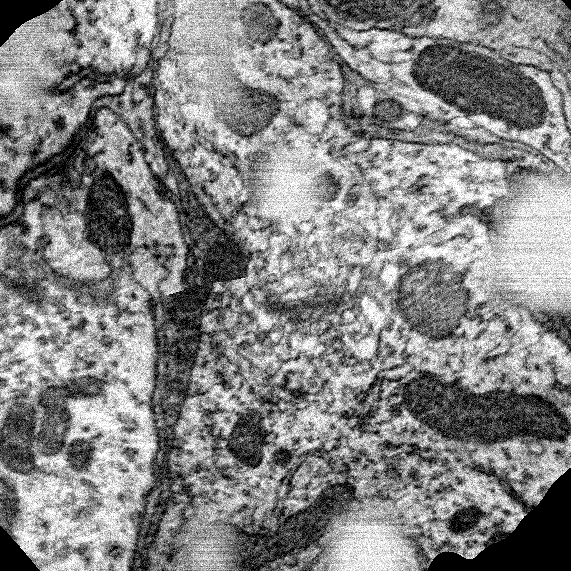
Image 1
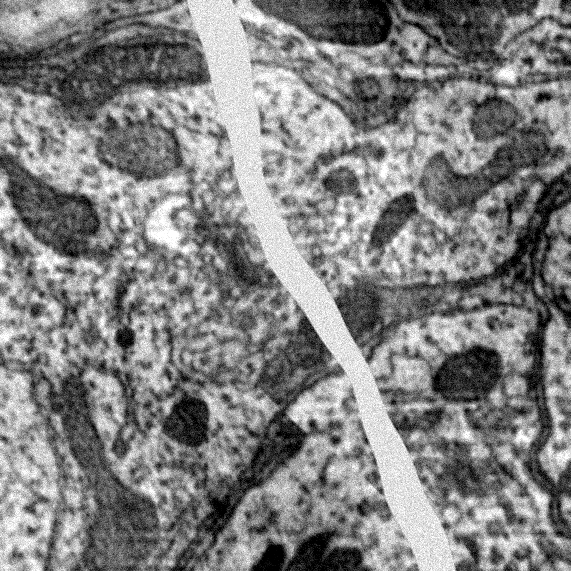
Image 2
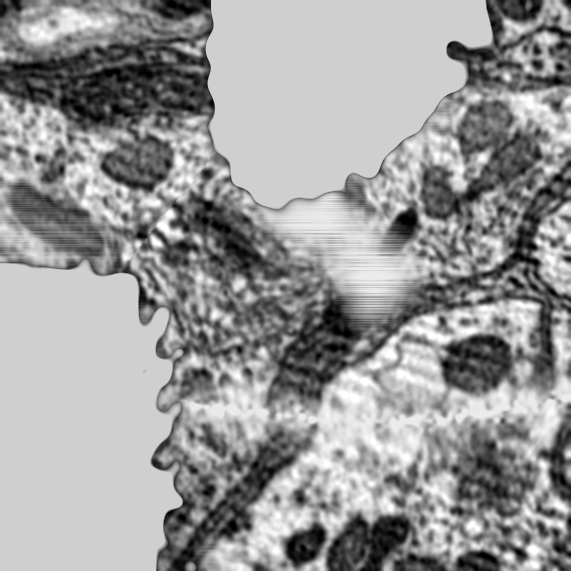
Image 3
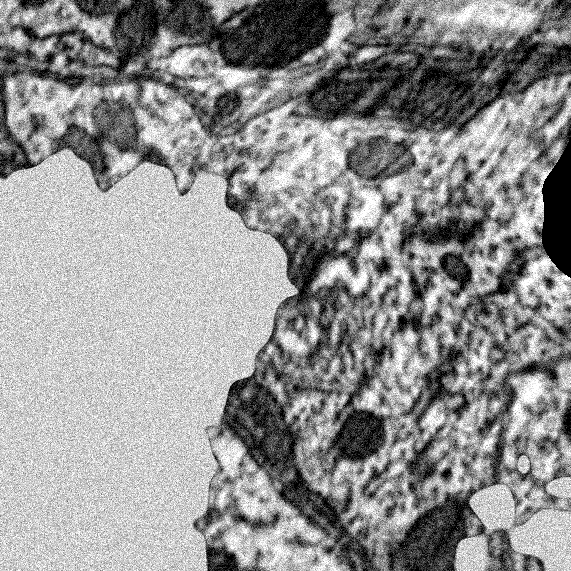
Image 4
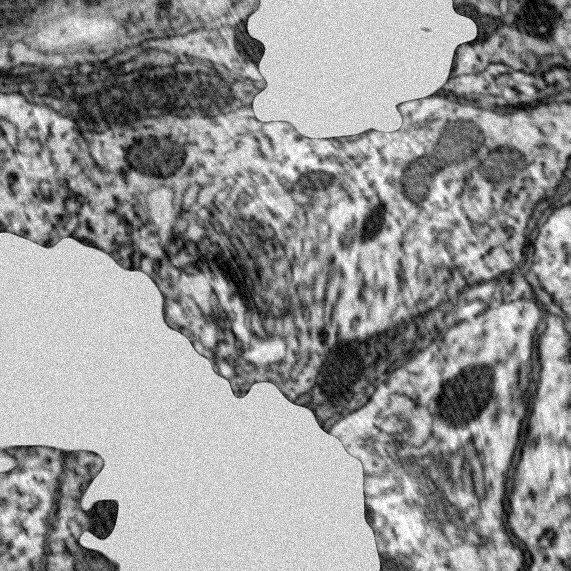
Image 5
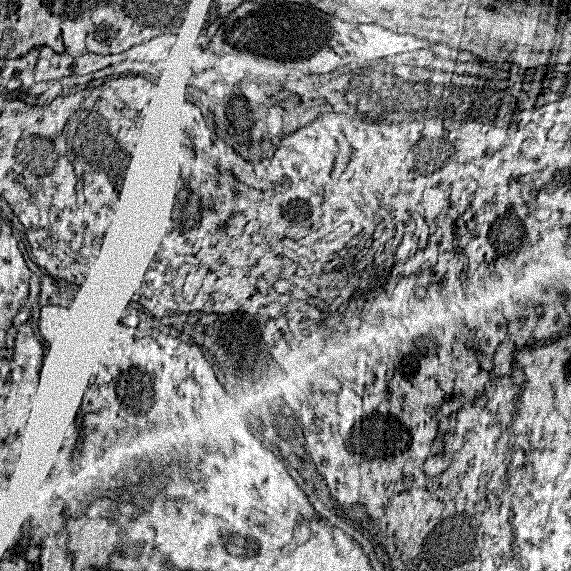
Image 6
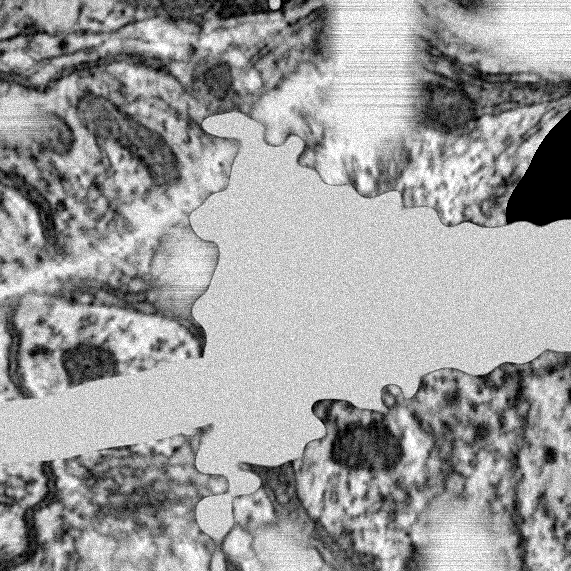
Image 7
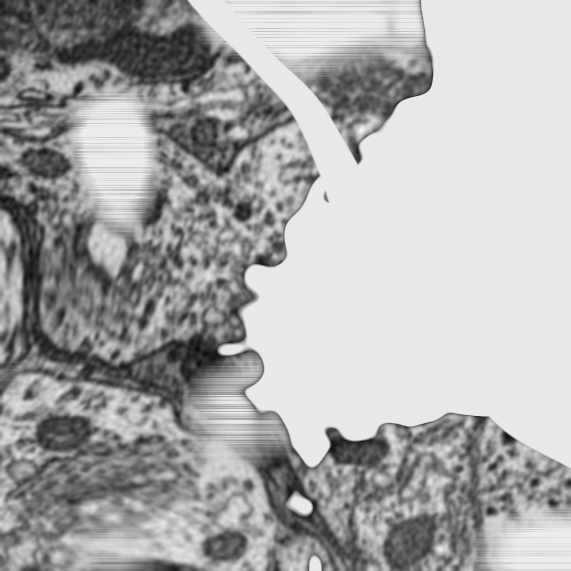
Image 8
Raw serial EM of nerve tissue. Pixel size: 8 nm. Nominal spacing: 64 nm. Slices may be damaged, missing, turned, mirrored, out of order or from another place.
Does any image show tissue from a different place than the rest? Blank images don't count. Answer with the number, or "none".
none

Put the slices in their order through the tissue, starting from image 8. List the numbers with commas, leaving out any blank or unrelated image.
8, 7, 6, 5, 4, 3, 2, 1

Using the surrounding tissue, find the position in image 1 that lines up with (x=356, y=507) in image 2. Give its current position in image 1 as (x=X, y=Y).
(x=58, y=375)

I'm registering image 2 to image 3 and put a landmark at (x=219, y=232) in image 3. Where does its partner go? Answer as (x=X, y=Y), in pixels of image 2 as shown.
(x=215, y=254)

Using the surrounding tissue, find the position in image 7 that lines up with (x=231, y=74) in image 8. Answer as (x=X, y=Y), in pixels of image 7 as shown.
(x=242, y=20)

